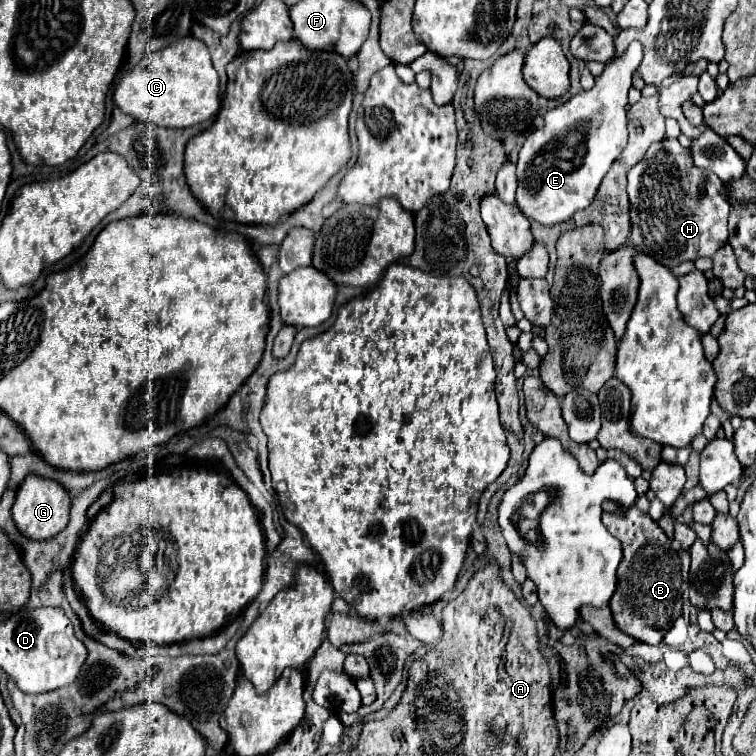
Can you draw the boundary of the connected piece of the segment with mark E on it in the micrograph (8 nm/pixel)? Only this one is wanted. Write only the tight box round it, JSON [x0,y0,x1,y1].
[516,41,642,225]

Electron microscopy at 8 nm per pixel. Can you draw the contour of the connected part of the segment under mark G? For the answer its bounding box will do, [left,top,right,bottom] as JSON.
[12,475,70,541]

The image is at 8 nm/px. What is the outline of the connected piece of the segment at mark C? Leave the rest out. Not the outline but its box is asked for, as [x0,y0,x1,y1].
[114,37,220,129]

